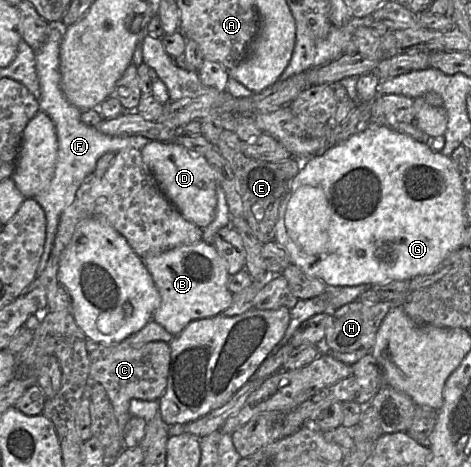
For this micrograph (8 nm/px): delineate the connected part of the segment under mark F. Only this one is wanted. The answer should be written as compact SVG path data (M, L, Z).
M61 20L49 22L47 38L41 48L35 51L36 71L40 84L39 109L52 120L58 140L56 166L50 184L45 191L33 197L43 208L46 216L46 239L36 270L36 278L43 273L47 265L62 212L73 203L79 187L86 177L94 172L98 159L106 153L116 154L124 149L140 151L149 142L143 136L108 136L100 133L95 127L81 122L82 112L67 101L61 89L60 46L65 29L66 26Z

